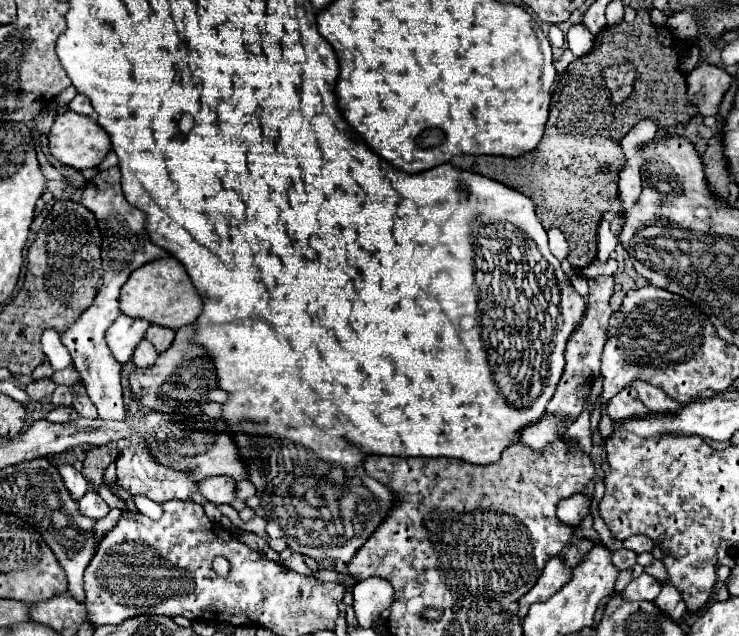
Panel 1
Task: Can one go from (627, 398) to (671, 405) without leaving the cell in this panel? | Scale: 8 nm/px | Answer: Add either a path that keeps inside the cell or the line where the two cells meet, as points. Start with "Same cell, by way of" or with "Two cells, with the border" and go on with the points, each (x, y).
Two cells, with the border (631, 386), (637, 391), (639, 400), (641, 400), (641, 402), (643, 402), (643, 404), (648, 408), (648, 411)

